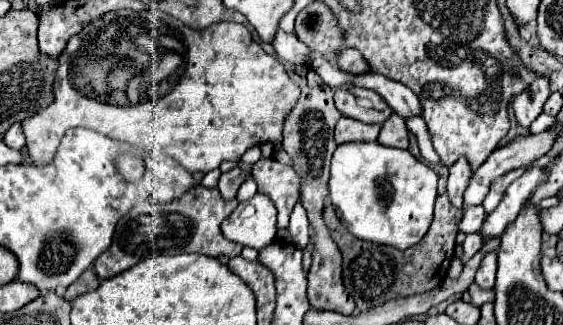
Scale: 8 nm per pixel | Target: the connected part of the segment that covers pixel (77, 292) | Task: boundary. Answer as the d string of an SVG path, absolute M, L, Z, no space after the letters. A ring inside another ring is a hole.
M89 268L87 272L83 272L83 276L79 276L79 280L77 280L75 284L71 284L71 288L67 288L65 298L67 298L69 302L73 302L77 296L81 296L81 294L85 294L85 292L95 290L97 286L99 286L99 278L97 278L97 276L95 276L95 272Z

